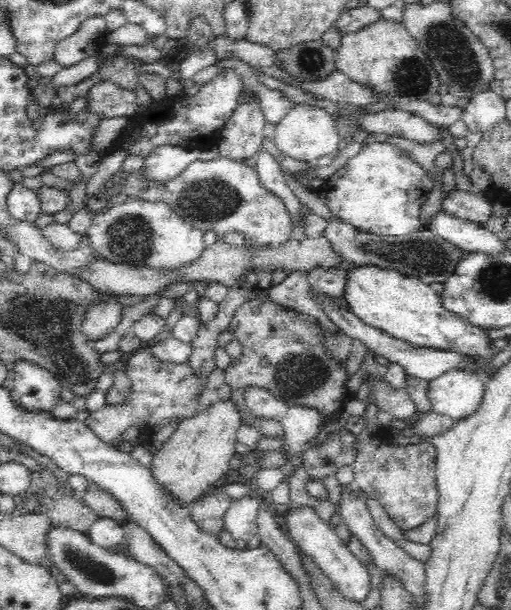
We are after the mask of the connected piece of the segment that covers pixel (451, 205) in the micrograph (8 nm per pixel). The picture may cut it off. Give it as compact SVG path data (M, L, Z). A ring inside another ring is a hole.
M456 190L444 200L442 210L461 220L482 225L491 218L493 203L480 193Z

